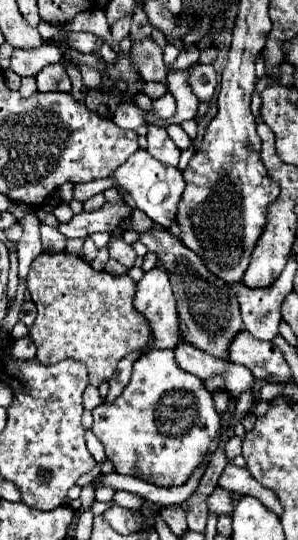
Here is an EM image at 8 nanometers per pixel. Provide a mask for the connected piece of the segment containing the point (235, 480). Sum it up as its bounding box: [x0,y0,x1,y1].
[219,462,281,516]

